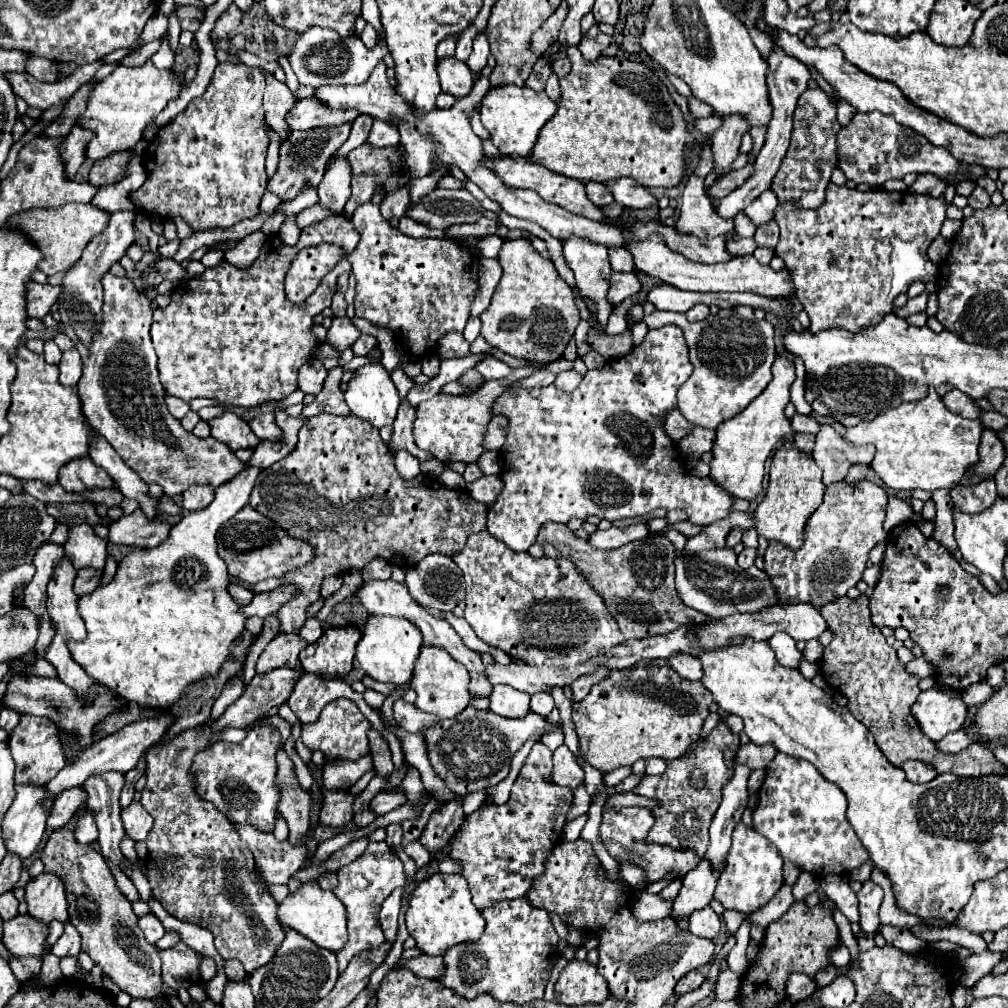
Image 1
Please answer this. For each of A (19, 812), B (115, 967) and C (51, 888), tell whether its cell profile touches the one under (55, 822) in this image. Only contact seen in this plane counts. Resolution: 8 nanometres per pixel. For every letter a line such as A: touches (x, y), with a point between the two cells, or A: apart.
A: touches (48, 815)
B: touches (62, 825)
C: apart

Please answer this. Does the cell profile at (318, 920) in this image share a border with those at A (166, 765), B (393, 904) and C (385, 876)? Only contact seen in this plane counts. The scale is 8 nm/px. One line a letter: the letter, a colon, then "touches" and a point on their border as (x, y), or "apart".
A: touches (277, 916)
B: apart
C: touches (346, 919)

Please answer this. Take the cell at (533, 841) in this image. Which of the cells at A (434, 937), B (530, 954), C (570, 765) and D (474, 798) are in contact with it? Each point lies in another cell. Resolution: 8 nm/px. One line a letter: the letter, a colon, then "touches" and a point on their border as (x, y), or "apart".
A: touches (469, 891)
B: touches (502, 899)
C: touches (553, 780)
D: touches (475, 810)

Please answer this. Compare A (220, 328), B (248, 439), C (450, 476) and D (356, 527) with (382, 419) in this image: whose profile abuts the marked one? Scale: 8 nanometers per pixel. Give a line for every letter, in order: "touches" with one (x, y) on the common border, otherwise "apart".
A: apart
B: apart
C: apart
D: touches (365, 419)

